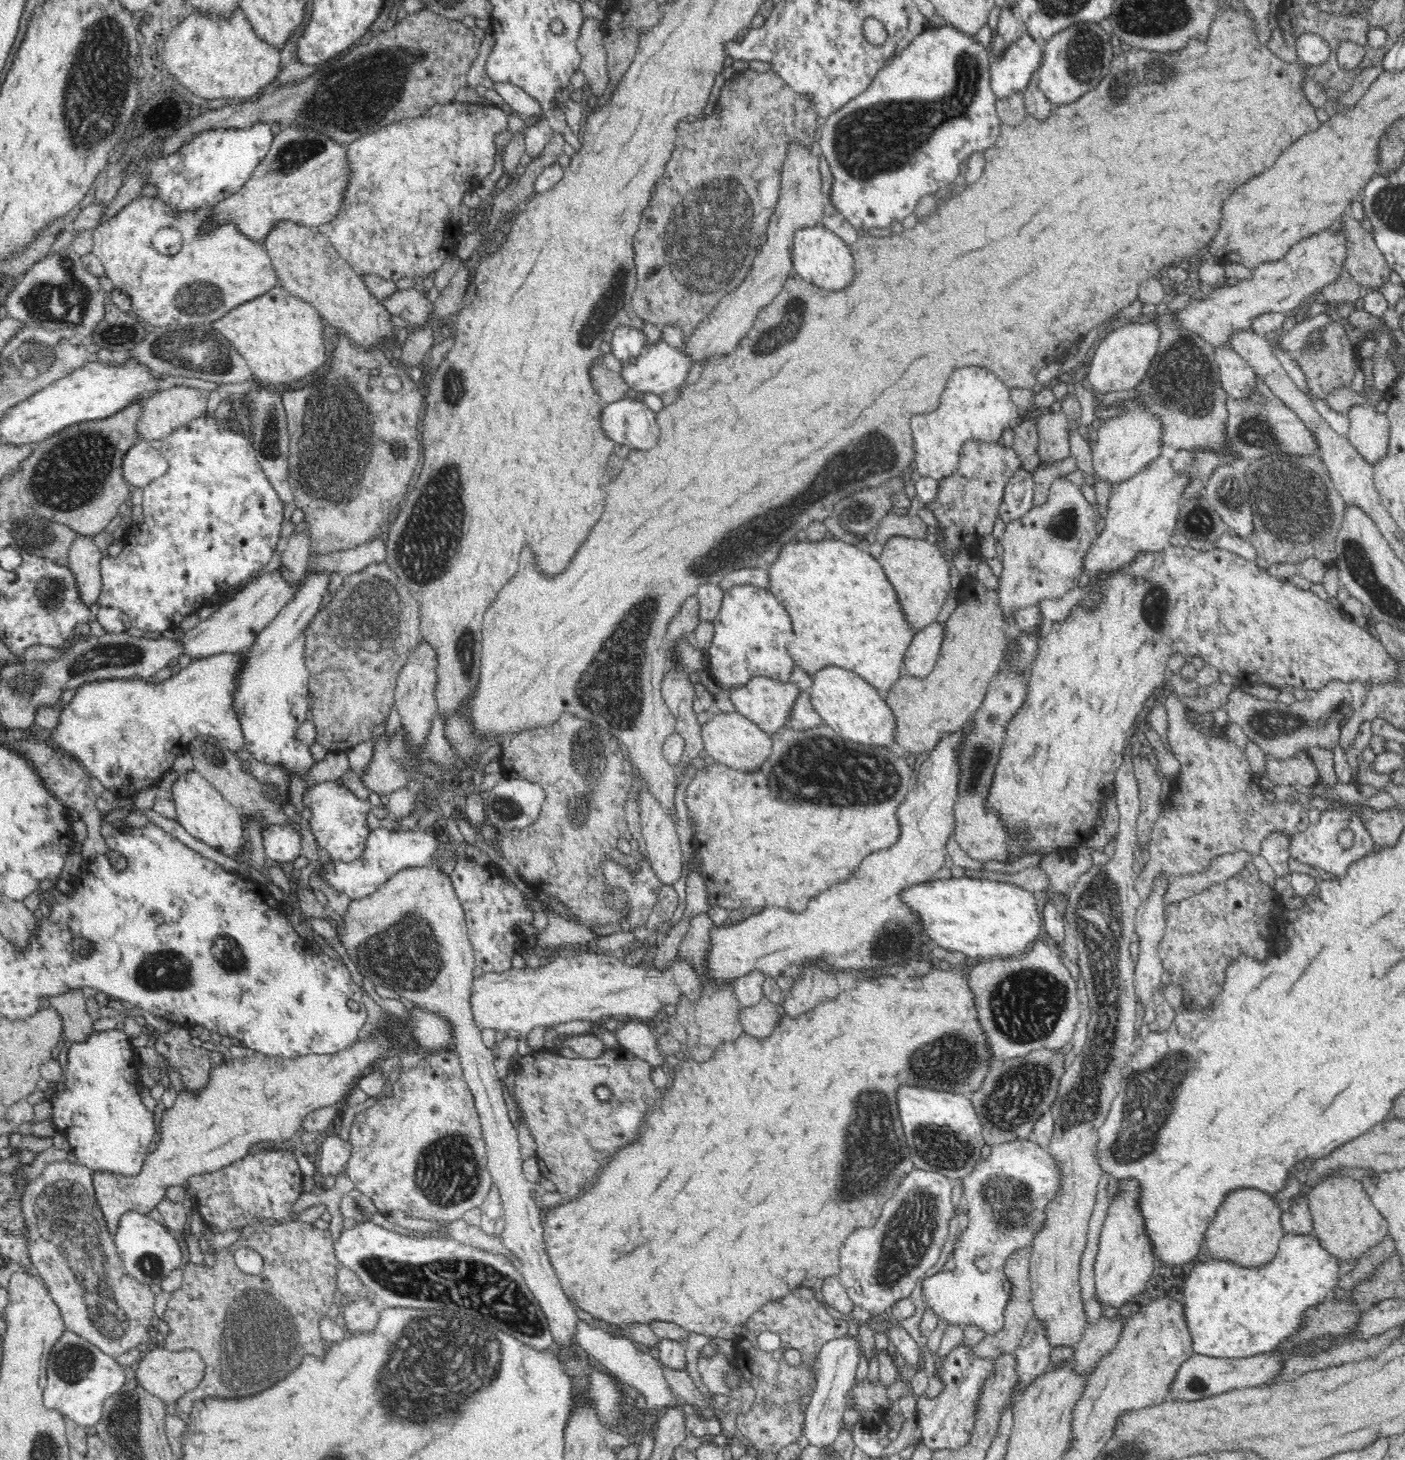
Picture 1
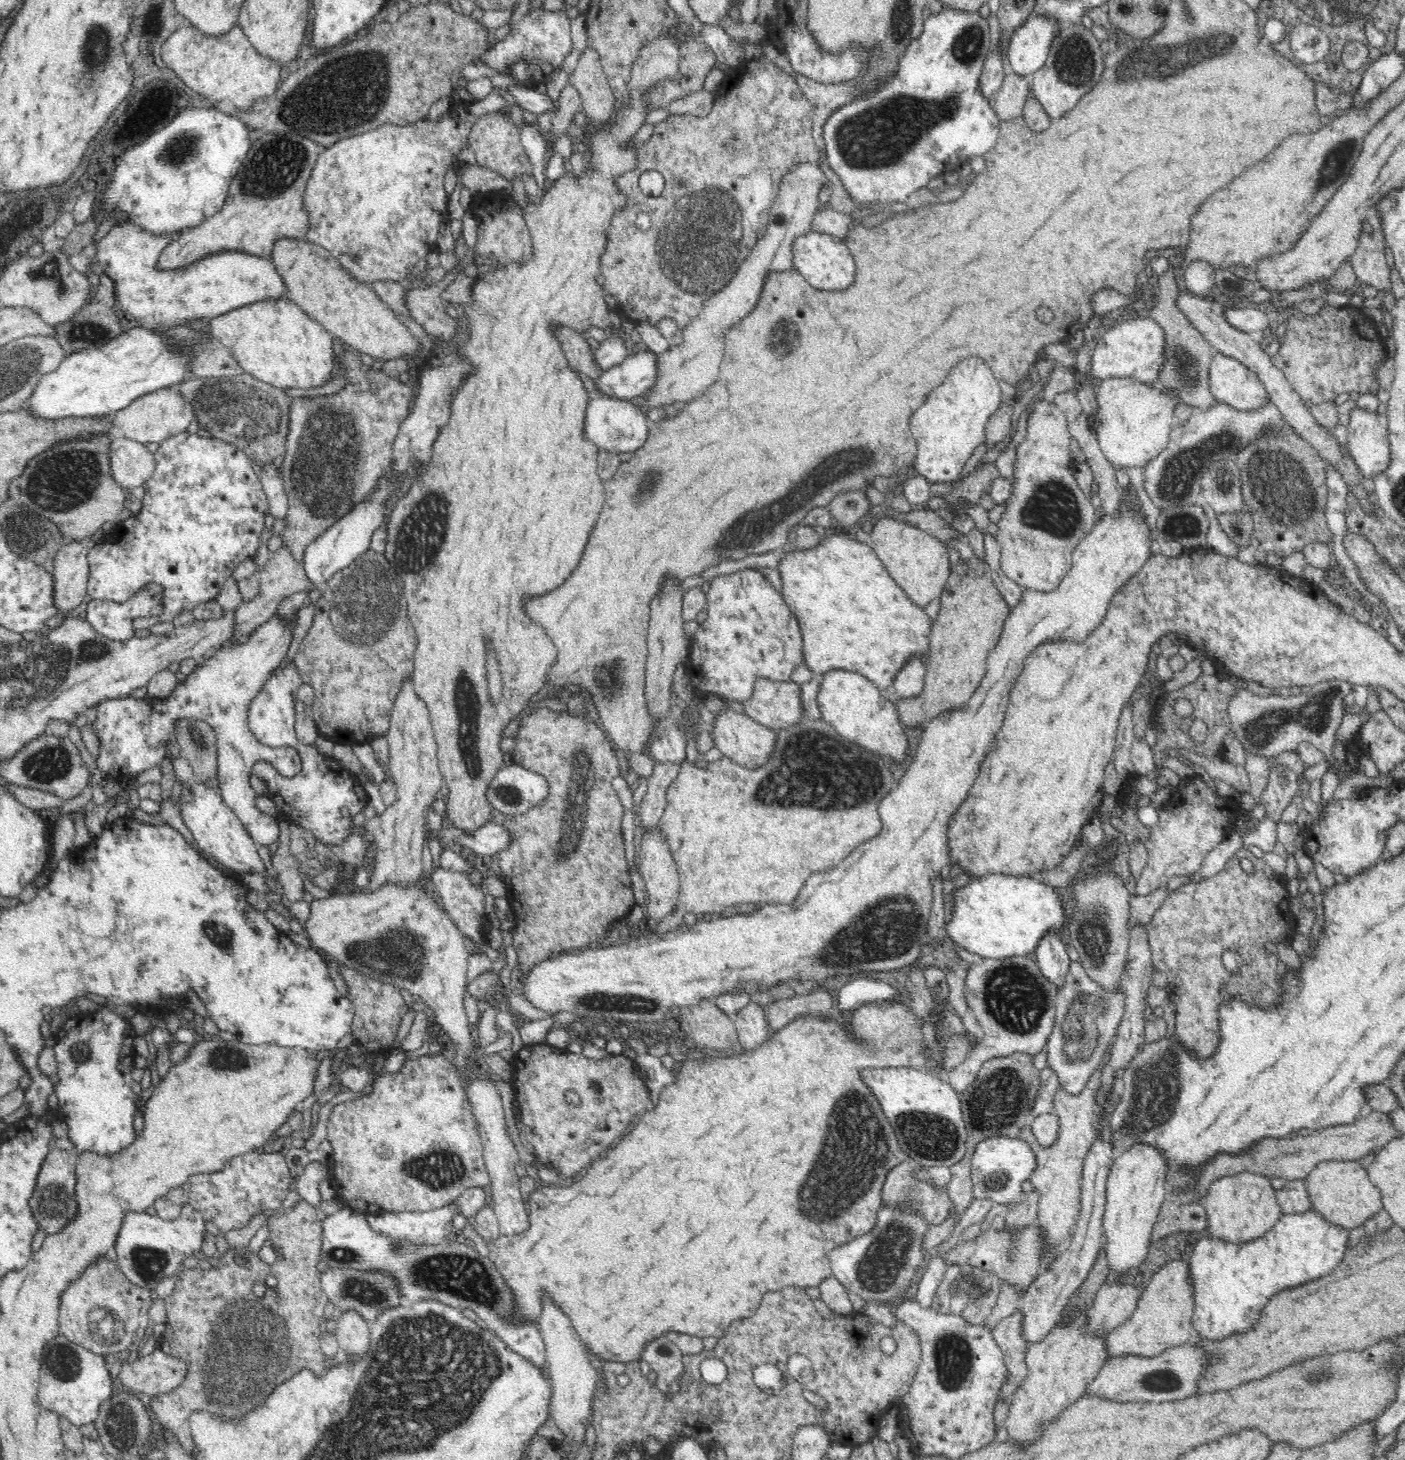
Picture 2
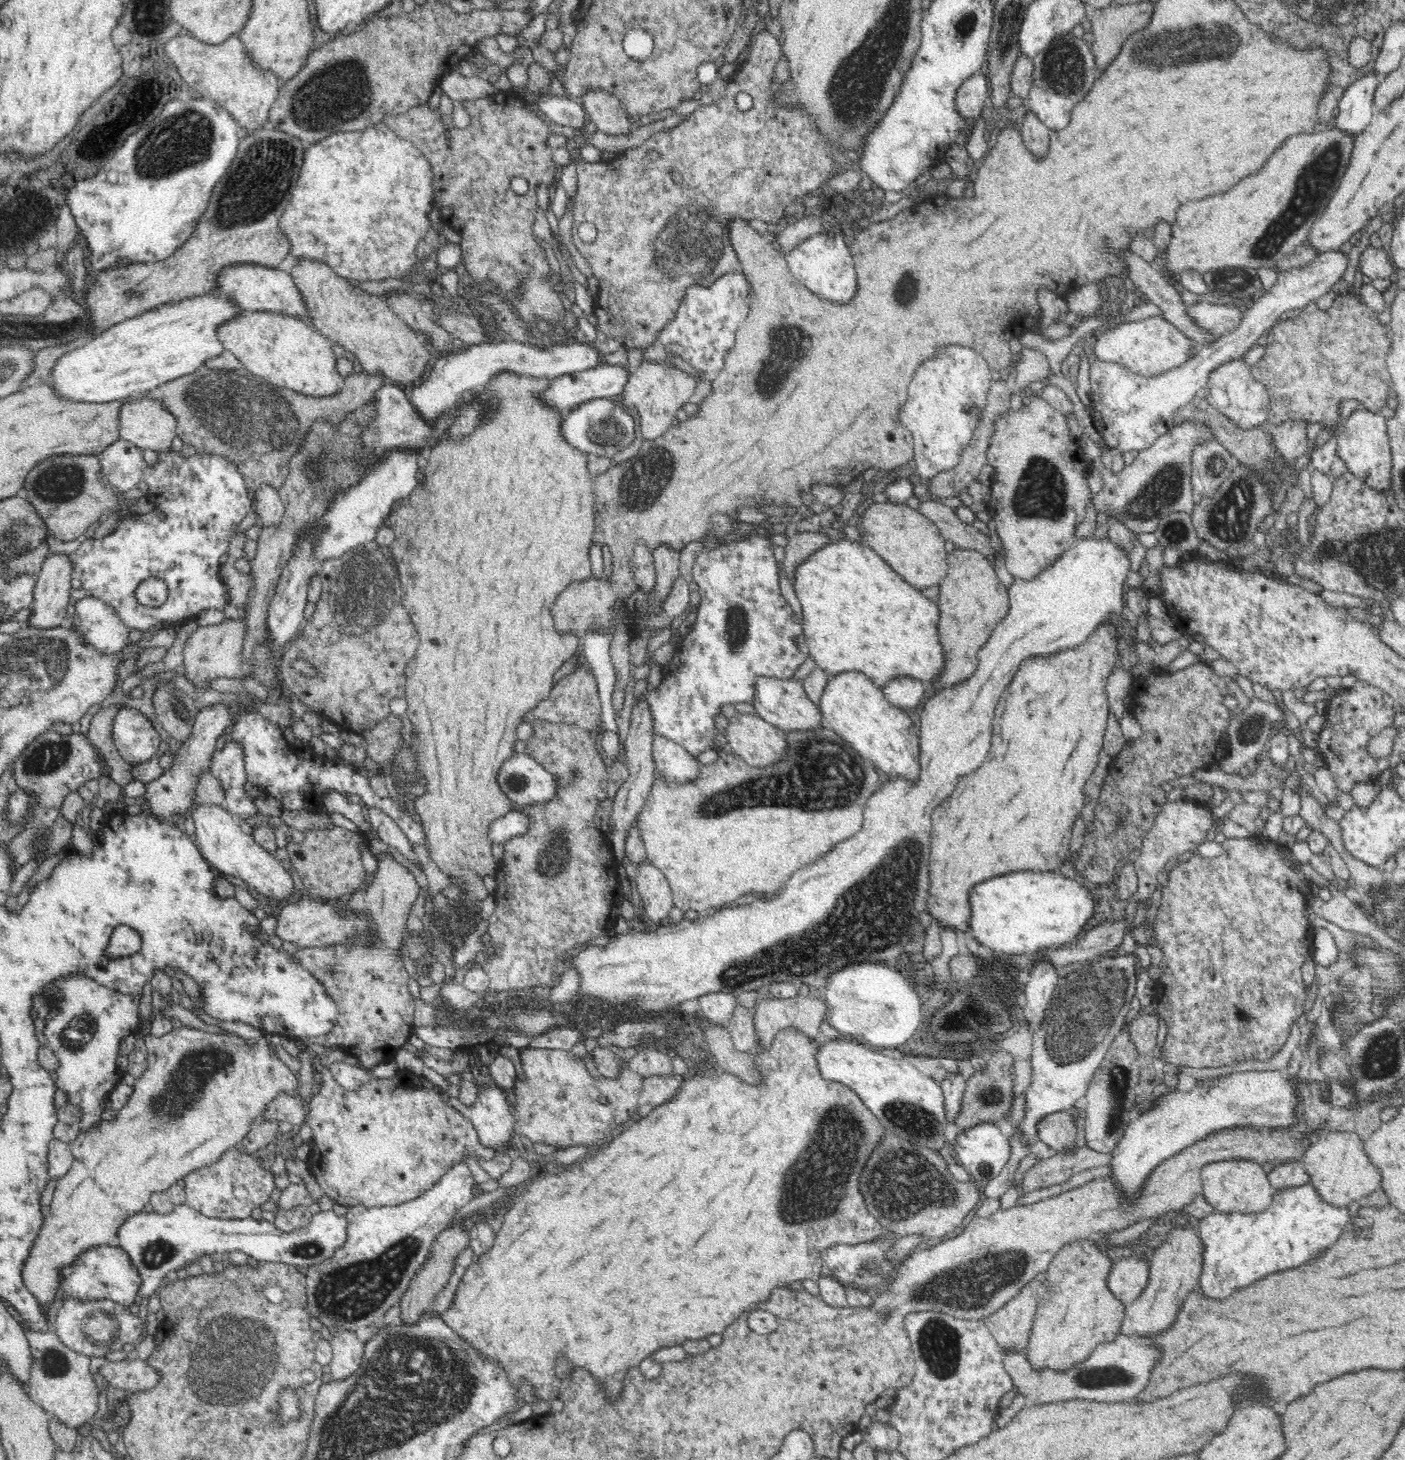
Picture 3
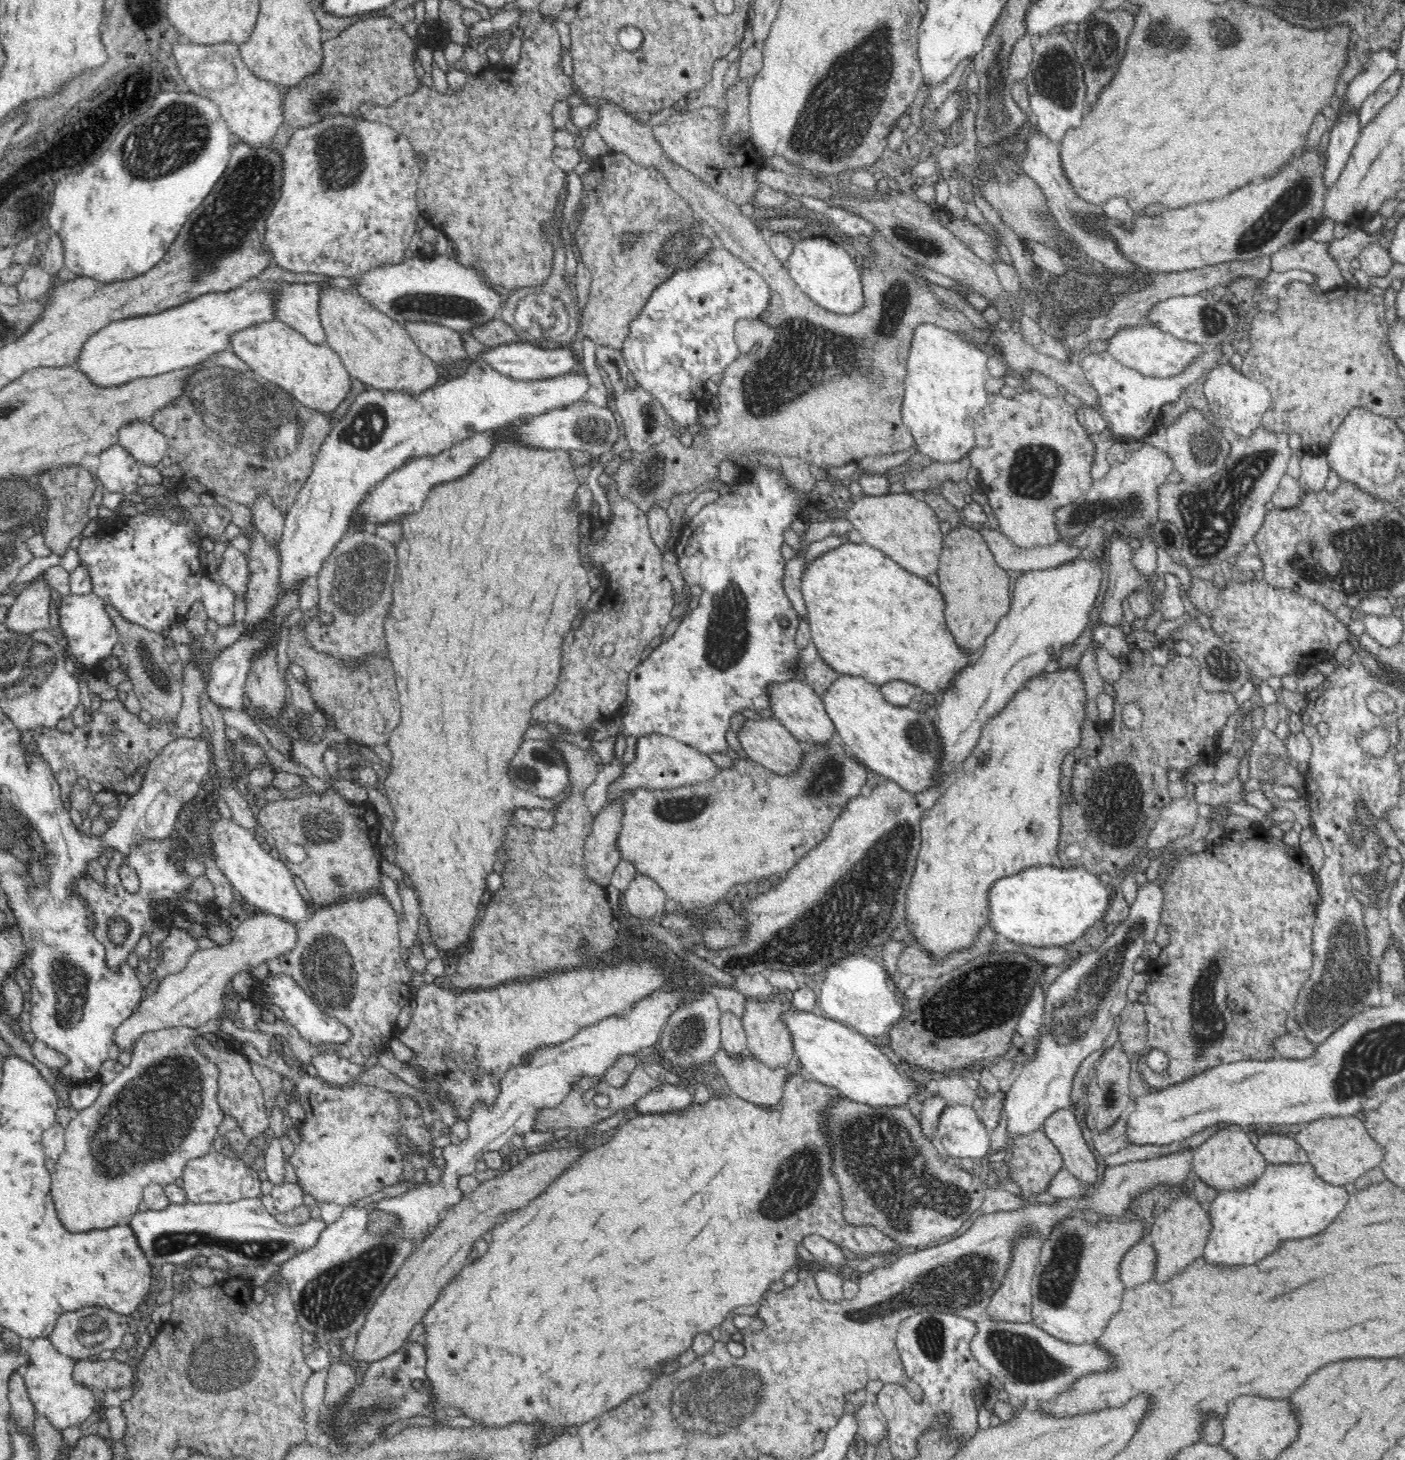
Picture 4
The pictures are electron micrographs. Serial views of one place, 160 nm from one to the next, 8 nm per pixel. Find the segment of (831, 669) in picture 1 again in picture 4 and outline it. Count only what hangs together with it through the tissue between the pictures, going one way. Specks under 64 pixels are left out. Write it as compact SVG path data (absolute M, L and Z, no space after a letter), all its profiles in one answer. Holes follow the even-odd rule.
M840 674L821 699L835 731L864 766L910 793L922 792L935 781L941 742L926 714L890 704L877 685L859 676Z

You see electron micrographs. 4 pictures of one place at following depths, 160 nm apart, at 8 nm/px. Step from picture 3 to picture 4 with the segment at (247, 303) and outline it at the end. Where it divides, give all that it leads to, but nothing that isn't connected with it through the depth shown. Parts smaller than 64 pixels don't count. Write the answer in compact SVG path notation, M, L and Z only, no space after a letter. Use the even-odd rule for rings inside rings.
M336 276L329 278L326 282L318 283L293 283L285 284L275 290L275 316L290 327L294 327L300 334L304 335L310 343L316 345L326 344L326 335L319 317L319 298L326 287L338 288L338 290L349 289L356 293L359 282L353 278Z

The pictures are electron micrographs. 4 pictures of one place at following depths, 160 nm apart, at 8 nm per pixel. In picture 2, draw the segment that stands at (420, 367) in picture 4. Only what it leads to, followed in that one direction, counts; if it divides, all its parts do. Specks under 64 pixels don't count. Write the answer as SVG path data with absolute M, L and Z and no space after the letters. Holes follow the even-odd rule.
M280 240L273 246L270 258L275 264L278 274L282 275L288 297L302 310L306 311L310 318L320 323L333 337L340 338L351 350L368 354L375 360L390 360L398 357L416 356L418 361L425 362L425 352L420 351L422 345L406 328L404 320L394 314L385 302L375 293L375 290L364 281L354 278L344 270L342 264L330 251L312 241L304 240Z

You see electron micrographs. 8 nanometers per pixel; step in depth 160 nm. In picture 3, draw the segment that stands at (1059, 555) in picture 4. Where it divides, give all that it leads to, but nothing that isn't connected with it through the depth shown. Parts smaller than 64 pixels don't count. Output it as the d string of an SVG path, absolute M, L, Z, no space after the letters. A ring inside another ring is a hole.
M927 497L921 499L918 510L922 512L924 517L928 517L928 519L932 520L932 523L938 527L940 534L945 540L953 542L956 547L974 549L981 552L984 556L995 557L996 555L1002 555L1002 557L1005 558L1005 556L1003 556L1003 546L1001 546L1002 541L997 535L990 534L990 536L988 536L985 533L976 530L972 525L960 521L958 516L955 514L955 510L948 508L948 506L944 506L944 504L941 504L937 498Z

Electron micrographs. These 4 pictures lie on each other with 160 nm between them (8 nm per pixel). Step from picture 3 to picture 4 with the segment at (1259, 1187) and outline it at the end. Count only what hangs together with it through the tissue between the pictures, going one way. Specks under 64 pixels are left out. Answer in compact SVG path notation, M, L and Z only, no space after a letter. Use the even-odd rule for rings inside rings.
M1218 1122L1219 1131L1206 1142L1192 1150L1194 1155L1193 1176L1199 1177L1199 1182L1210 1186L1215 1192L1222 1190L1238 1190L1250 1186L1256 1178L1262 1176L1267 1162L1248 1137L1247 1130L1237 1124Z

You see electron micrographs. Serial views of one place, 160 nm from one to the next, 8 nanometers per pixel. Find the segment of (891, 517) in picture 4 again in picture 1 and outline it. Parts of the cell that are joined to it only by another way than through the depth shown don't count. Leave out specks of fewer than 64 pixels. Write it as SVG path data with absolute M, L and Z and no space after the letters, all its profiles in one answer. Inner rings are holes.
M892 536L883 545L878 562L893 584L906 622L910 624L914 633L920 632L924 626L936 623L938 612L951 590L949 563L939 547L925 538Z

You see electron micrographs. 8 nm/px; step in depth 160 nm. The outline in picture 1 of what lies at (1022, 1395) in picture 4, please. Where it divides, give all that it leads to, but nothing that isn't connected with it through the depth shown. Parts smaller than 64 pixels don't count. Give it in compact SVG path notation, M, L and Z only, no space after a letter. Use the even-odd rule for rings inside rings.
M1193 1354L1182 1364L1175 1382L1170 1384L1170 1400L1198 1401L1207 1397L1220 1395L1236 1388L1250 1386L1271 1385L1278 1378L1278 1372L1282 1372L1282 1358L1280 1354L1260 1354L1254 1358L1244 1360L1218 1359Z

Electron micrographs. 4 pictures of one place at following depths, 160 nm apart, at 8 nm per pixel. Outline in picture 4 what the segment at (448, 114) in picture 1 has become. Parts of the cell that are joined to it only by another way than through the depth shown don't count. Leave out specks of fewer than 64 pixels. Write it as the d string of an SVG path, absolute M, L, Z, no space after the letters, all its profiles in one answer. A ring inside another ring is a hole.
M336 114L330 118L322 118L312 126L296 128L287 144L280 151L280 157L284 158L282 196L280 196L280 200L276 200L272 214L266 218L262 251L268 251L272 255L274 264L284 270L291 270L294 273L314 272L314 274L326 274L329 277L353 278L368 272L370 268L380 266L380 264L402 262L402 258L409 254L408 244L412 242L412 236L416 234L416 222L421 215L418 211L418 203L416 203L416 190L418 190L418 178L421 176L422 165L418 163L415 152L406 135L380 121L370 121L366 118Z

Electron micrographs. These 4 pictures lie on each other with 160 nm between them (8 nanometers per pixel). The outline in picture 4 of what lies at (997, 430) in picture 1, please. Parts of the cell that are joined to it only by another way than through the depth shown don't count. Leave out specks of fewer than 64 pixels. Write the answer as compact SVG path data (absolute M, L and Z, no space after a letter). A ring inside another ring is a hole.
M922 324L916 328L908 356L908 384L901 418L922 456L946 464L962 460L974 448L975 420L988 403L989 354L988 349L967 339L960 340L960 336L934 324Z

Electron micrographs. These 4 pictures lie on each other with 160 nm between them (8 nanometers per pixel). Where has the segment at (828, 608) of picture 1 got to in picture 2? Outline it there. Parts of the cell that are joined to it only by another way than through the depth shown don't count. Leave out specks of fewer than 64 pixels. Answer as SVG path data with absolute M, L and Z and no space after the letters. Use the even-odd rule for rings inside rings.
M828 534L813 548L800 551L792 549L783 553L779 564L782 588L780 593L798 621L802 635L804 662L813 675L819 677L829 670L846 669L868 678L879 689L894 682L902 666L912 657L926 660L930 618L912 602L890 576L883 562L877 557L870 543L862 543L844 534Z

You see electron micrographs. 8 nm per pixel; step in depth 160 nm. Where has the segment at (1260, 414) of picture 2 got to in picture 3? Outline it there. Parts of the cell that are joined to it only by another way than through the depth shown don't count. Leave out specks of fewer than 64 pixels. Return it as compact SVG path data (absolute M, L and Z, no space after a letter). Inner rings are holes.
M1180 421L1173 424L1169 432L1160 436L1147 450L1141 451L1130 465L1126 465L1121 471L1113 472L1109 469L1102 470L1102 488L1097 495L1092 495L1096 512L1102 512L1106 519L1115 518L1124 523L1134 534L1154 533L1159 521L1172 514L1172 512L1186 512L1192 514L1192 481L1188 473L1192 468L1193 450L1206 441L1216 437L1210 428L1205 425L1194 424L1191 421Z

